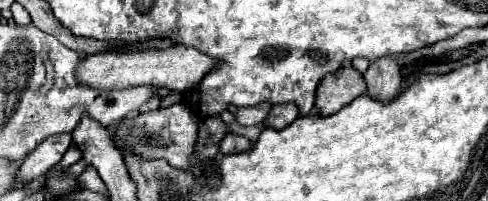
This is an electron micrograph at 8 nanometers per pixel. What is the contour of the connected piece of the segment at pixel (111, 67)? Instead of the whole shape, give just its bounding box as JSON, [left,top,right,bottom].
[77,46,213,92]

